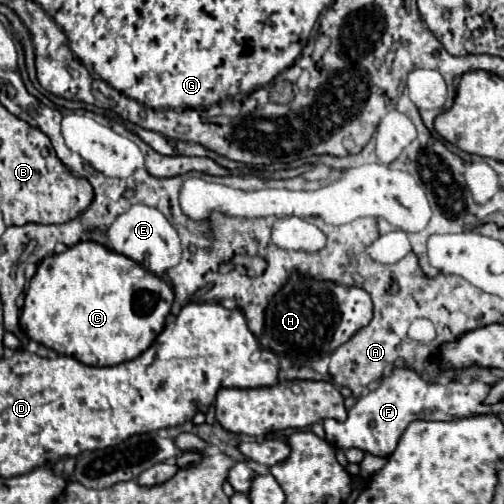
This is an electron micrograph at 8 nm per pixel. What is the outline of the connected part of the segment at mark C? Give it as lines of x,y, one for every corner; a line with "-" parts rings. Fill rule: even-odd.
79,242
63,254
51,254
39,262
37,274
25,292
21,326
27,336
59,354
77,358
89,366
115,366
145,352
165,328
173,304
173,288
167,280
151,274
135,260
109,250
97,242

